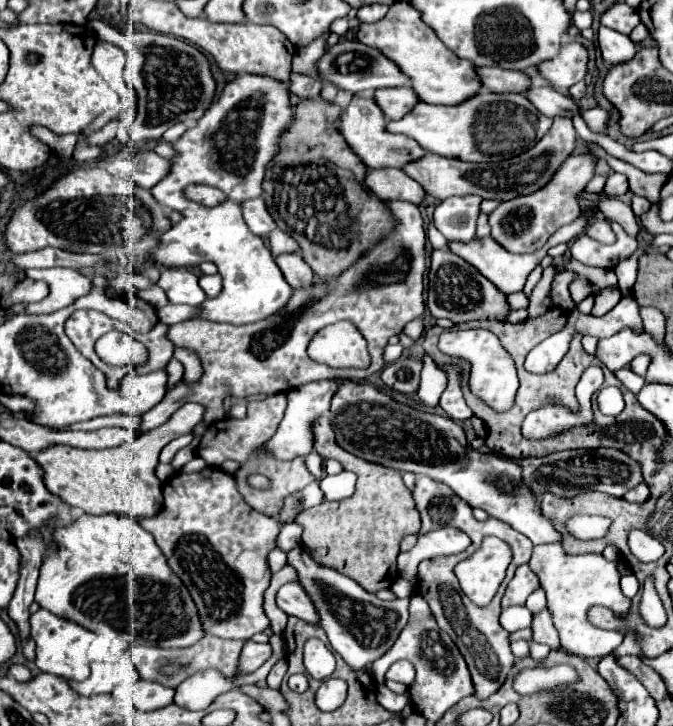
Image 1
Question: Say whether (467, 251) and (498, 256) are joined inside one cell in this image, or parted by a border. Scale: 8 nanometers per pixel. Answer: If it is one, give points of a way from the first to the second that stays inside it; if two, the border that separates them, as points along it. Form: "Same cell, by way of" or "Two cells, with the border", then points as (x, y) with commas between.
Same cell, by way of (483, 252)

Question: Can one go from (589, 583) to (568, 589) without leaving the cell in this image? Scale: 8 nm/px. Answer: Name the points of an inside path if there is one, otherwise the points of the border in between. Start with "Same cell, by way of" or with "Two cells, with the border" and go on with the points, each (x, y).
Same cell, by way of (576, 577)

